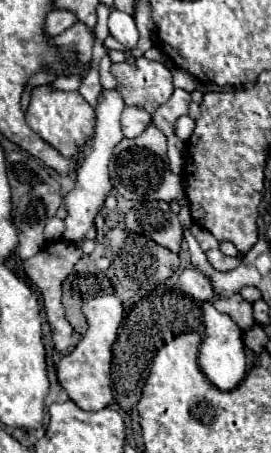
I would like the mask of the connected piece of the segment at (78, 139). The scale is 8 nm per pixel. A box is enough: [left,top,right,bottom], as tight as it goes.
[27,85,95,159]

